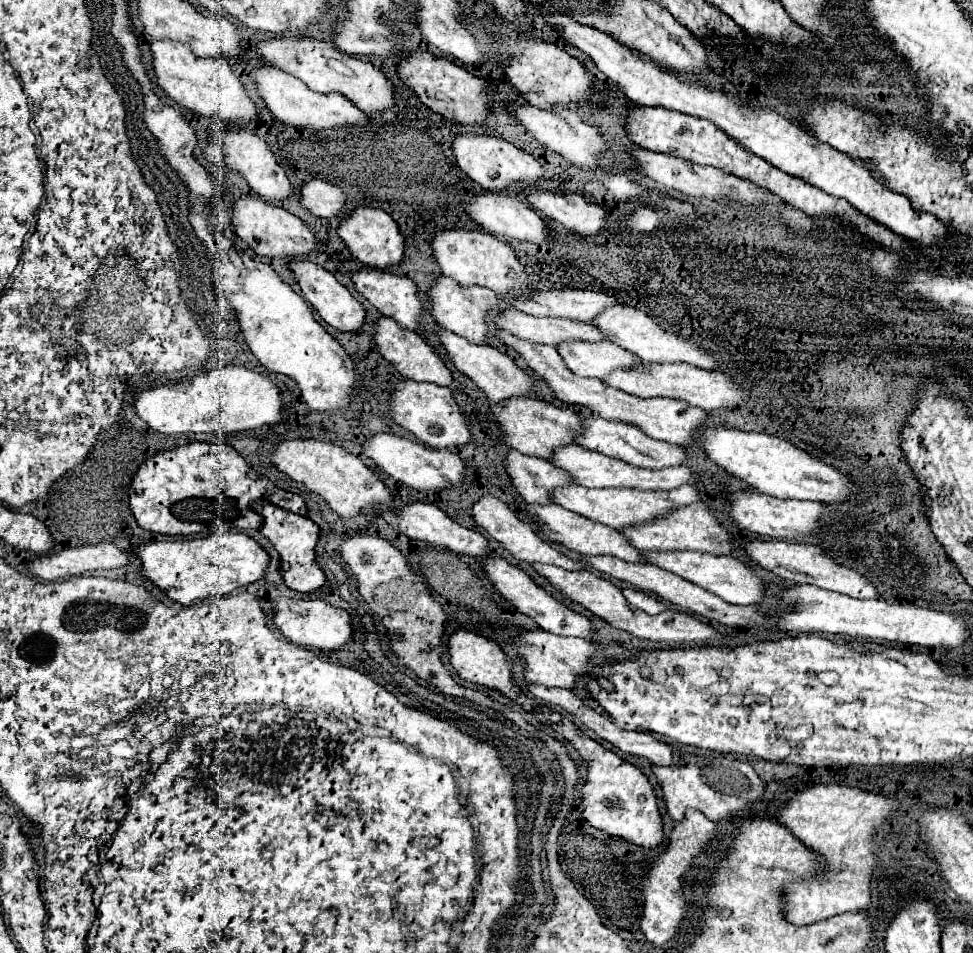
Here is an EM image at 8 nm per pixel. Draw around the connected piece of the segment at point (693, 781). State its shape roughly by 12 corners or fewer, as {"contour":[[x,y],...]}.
{"contour":[[675,752],[653,772],[677,822],[761,802],[765,782],[717,752]]}

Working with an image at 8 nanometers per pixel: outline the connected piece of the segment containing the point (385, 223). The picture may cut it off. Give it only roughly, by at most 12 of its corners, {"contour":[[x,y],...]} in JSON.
{"contour":[[359,206],[337,232],[369,268],[405,260],[405,236],[385,210]]}

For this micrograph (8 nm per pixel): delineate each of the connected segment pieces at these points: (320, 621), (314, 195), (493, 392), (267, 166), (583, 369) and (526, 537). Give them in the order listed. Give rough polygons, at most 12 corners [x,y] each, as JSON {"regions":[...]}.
{"regions":[[[281,598],[273,622],[299,646],[353,640],[351,616],[321,600]],[[311,180],[301,204],[315,216],[339,216],[347,206],[341,186]],[[439,330],[453,364],[505,404],[533,378],[497,348]],[[213,130],[209,162],[241,172],[283,202],[295,186],[269,146],[247,130]],[[605,342],[557,346],[577,376],[607,378],[643,364],[637,354]],[[483,496],[475,524],[517,560],[583,570],[523,522],[505,502]]]}

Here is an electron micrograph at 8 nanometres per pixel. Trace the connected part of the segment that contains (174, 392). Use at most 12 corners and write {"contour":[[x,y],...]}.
{"contour":[[245,366],[143,390],[157,432],[281,420],[279,388]]}

